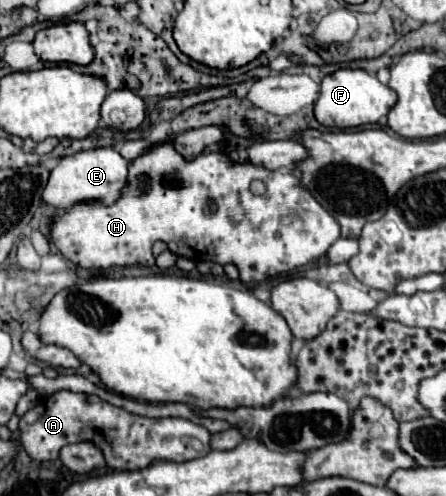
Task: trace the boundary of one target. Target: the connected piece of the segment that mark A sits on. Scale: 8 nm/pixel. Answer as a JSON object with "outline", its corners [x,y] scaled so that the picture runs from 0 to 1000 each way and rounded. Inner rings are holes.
{"outline":[[[130,788],[112,800],[90,800],[81,821],[45,845],[45,889],[54,909],[81,929],[121,929],[135,921],[139,901],[202,889],[233,913],[238,938],[260,950],[323,946],[354,925],[417,933],[471,909],[471,873],[448,857],[390,841],[332,845],[296,837],[229,808],[220,796],[166,788]]]}

